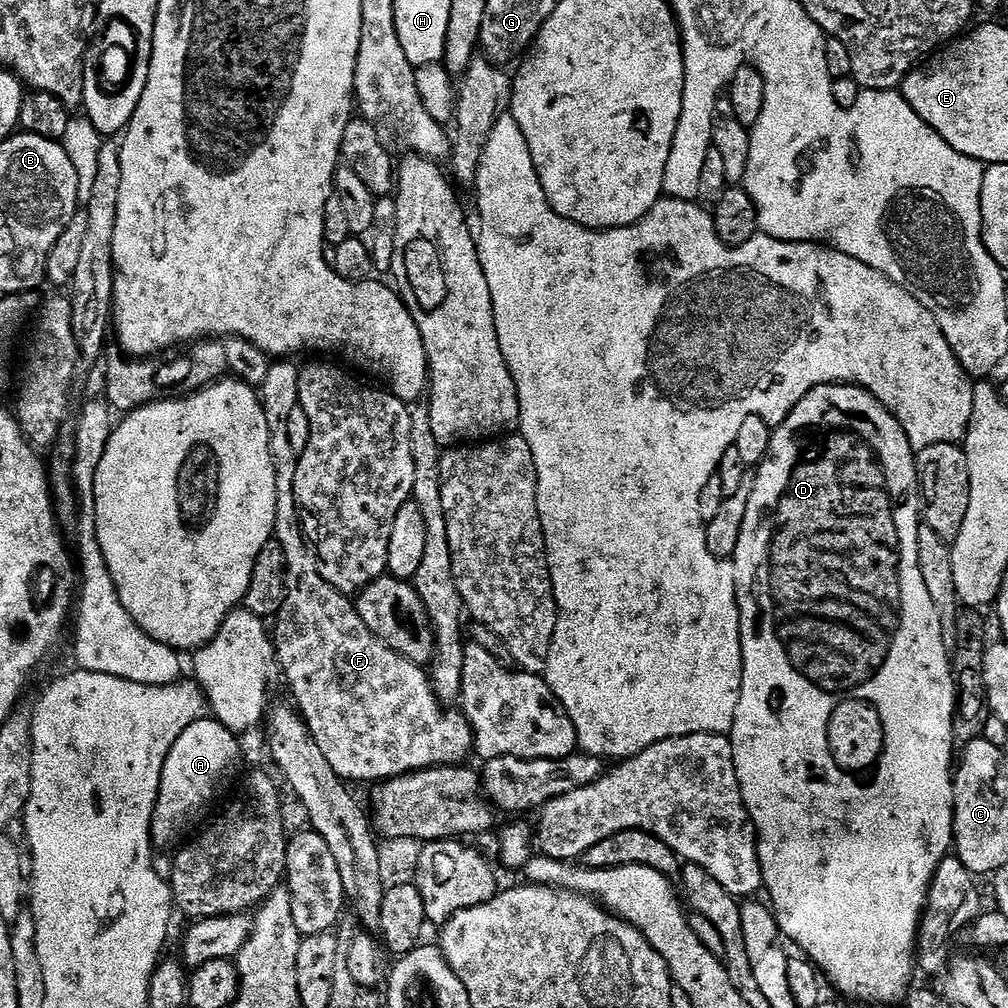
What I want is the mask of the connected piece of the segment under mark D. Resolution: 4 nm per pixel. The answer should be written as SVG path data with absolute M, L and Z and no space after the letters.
M823 384L794 410L780 424L775 425L772 441L764 460L755 469L756 476L752 480L750 502L746 502L746 518L742 522L742 534L738 534L738 546L731 561L734 566L734 582L736 583L736 601L740 611L740 697L738 710L734 714L734 726L730 733L734 766L738 774L738 782L742 790L742 798L746 810L756 827L756 849L762 866L764 879L763 891L768 892L770 909L780 927L781 937L785 941L793 940L795 947L803 952L817 968L823 979L829 985L833 984L844 996L852 1000L861 1000L864 1004L896 1004L908 999L912 983L912 971L918 968L918 933L922 923L924 909L928 906L928 889L936 877L938 866L944 857L953 851L954 841L954 749L952 746L952 719L956 713L956 677L952 675L952 658L950 649L942 638L942 622L938 618L938 610L934 610L934 602L926 590L926 582L922 582L922 570L918 570L918 530L922 527L922 493L920 490L920 475L916 472L916 452L910 446L898 418L878 402L864 388L857 388L855 384Z

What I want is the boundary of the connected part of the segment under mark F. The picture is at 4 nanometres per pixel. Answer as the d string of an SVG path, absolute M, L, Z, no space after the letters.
M277 527L274 538L286 554L288 592L274 617L275 663L284 667L291 699L308 723L318 750L334 766L340 779L383 782L426 768L456 766L474 752L472 728L460 710L446 710L432 689L429 673L413 660L400 656L382 642L362 622L355 603L322 578L319 563L304 534L303 527Z

